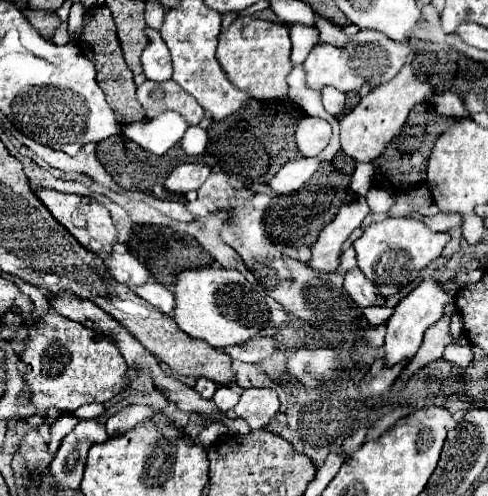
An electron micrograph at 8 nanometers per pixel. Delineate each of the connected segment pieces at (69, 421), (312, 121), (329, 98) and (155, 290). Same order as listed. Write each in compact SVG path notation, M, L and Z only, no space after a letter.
M65 413L63 417L59 417L59 419L51 425L51 441L49 441L49 453L51 453L51 455L57 453L57 449L59 449L61 441L63 441L63 437L65 437L75 425L77 425L77 417L73 417L73 415L69 415L69 413Z
M303 117L297 123L295 141L303 157L317 157L331 139L331 123L319 117Z
M323 87L321 101L323 101L323 107L329 115L339 115L345 107L345 93L339 89L333 89L333 87Z
M151 281L151 283L145 283L141 287L135 287L135 293L139 297L143 297L147 303L151 303L155 309L159 309L161 313L165 315L171 315L173 313L173 307L175 307L175 297L173 297L173 291L157 281Z

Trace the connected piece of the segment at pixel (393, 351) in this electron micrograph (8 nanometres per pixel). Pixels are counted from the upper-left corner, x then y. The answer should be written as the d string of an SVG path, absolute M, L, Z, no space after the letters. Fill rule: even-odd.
M425 279L421 281L397 307L395 307L395 313L391 315L391 319L387 321L387 335L385 335L385 343L383 343L383 357L387 359L387 363L395 365L395 363L403 363L403 361L409 361L413 359L413 355L417 353L419 345L421 345L421 339L423 339L423 333L425 329L439 321L439 317L443 315L443 307L453 301L453 295L445 293L441 289L441 283L433 281L433 279Z

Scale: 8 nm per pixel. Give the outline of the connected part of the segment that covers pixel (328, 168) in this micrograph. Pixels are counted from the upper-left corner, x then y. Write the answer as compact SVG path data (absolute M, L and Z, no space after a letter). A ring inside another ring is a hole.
M323 161L319 165L319 169L315 171L315 175L305 183L305 187L301 187L295 193L289 195L279 195L271 201L271 205L265 211L263 221L267 223L267 233L271 241L283 243L283 245L291 245L291 247L311 247L311 243L319 237L319 231L331 221L335 219L337 211L341 205L353 203L357 199L357 195L349 189L349 175L339 173L331 163ZM303 189L309 189L309 197Z

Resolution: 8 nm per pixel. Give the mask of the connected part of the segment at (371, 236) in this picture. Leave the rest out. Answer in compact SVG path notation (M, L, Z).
M387 217L371 223L363 231L363 235L353 243L353 247L357 251L357 265L365 273L365 277L375 281L381 295L395 295L409 285L409 275L411 281L415 281L419 271L441 255L447 241L447 233L433 233L421 219Z

